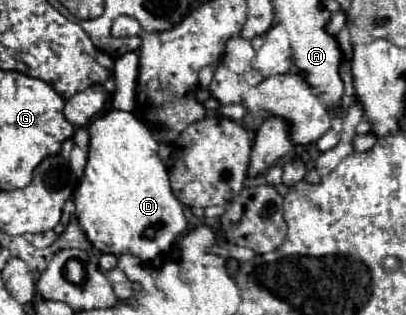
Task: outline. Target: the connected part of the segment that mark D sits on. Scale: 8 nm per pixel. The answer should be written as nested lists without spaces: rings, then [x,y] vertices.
[[[110,110],[90,124],[88,142],[88,162],[84,168],[84,178],[74,194],[78,222],[88,236],[88,240],[100,250],[114,256],[132,254],[144,262],[158,262],[160,254],[166,252],[172,240],[186,230],[184,208],[172,194],[168,186],[168,176],[164,162],[158,158],[158,142],[150,130],[134,118],[132,112]]]

